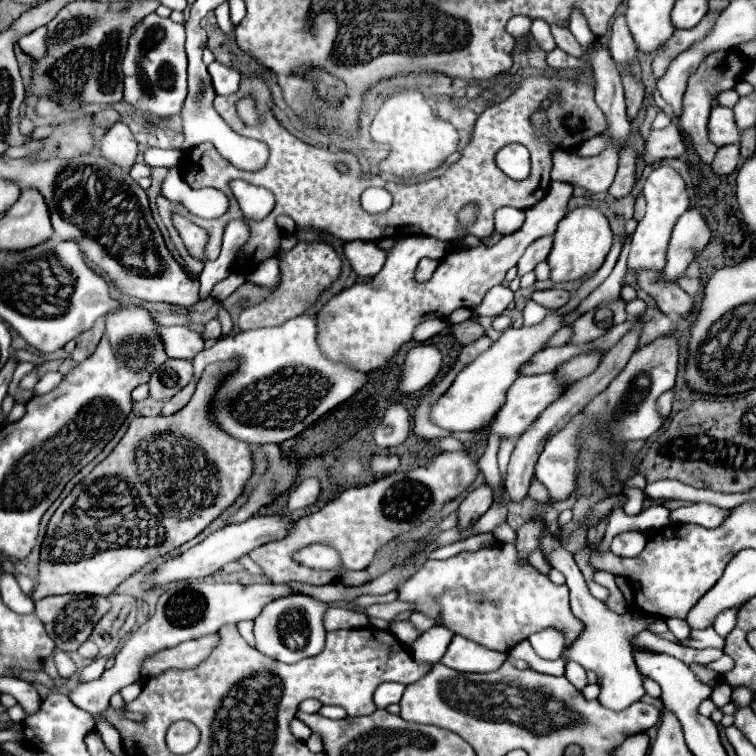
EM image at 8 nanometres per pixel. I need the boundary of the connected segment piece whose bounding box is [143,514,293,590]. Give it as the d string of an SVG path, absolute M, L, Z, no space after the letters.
M273 514L273 516L253 516L253 518L249 518L241 524L229 524L225 528L209 534L203 542L199 542L197 546L185 550L183 554L169 558L165 564L161 564L155 572L151 572L143 580L143 586L147 590L151 590L151 588L157 588L157 586L165 586L169 582L177 582L177 580L209 576L213 572L217 572L219 568L223 568L227 562L233 562L239 556L249 554L253 548L257 548L261 544L267 544L271 540L281 540L287 534L287 530L291 528L291 524L293 522L287 516L277 516L277 514Z

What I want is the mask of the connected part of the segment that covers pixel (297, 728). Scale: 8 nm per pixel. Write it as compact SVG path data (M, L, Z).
M297 718L291 720L291 732L293 732L293 736L295 736L297 740L303 740L303 742L311 736L311 730L309 730L301 720L297 720Z

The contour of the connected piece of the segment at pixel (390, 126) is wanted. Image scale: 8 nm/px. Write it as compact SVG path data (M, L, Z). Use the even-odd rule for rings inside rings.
M417 90L415 92L399 92L399 94L389 96L371 124L371 136L375 142L385 142L391 146L389 156L379 162L379 172L389 172L399 178L413 178L413 176L427 174L427 172L439 168L457 150L457 144L459 144L459 134L457 134L455 126L447 120L437 118L433 114L431 106L423 100L423 94Z

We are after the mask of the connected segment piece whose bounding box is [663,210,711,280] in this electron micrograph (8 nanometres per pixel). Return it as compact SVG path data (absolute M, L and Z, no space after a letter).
M687 210L675 224L669 252L667 252L667 266L663 268L663 276L667 280L675 280L681 276L691 260L705 248L711 238L711 230L705 224L699 210Z

